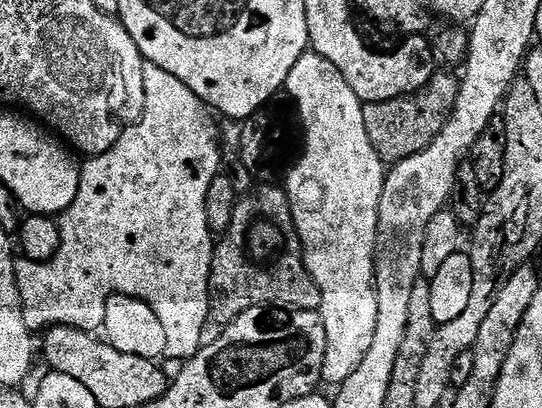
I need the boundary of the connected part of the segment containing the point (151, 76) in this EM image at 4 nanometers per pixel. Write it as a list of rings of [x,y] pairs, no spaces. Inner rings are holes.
[[[145,63],[142,70],[142,86],[145,90],[144,113],[135,124],[130,125],[126,131],[114,142],[109,152],[103,152],[101,156],[93,156],[83,161],[79,169],[77,197],[70,203],[59,217],[60,248],[50,260],[33,262],[27,258],[16,260],[16,284],[20,287],[20,301],[24,303],[24,317],[29,330],[40,328],[47,330],[55,325],[80,328],[84,332],[95,333],[104,326],[104,303],[108,297],[117,294],[133,296],[144,300],[158,314],[162,322],[162,330],[166,330],[166,350],[164,356],[167,359],[183,362],[196,355],[202,347],[202,326],[210,318],[208,312],[208,283],[214,280],[214,233],[207,224],[207,191],[216,176],[221,175],[220,168],[220,144],[216,141],[216,128],[212,125],[209,109],[204,101],[198,99],[189,88],[185,86],[174,74],[166,74],[162,66],[154,66]]]

